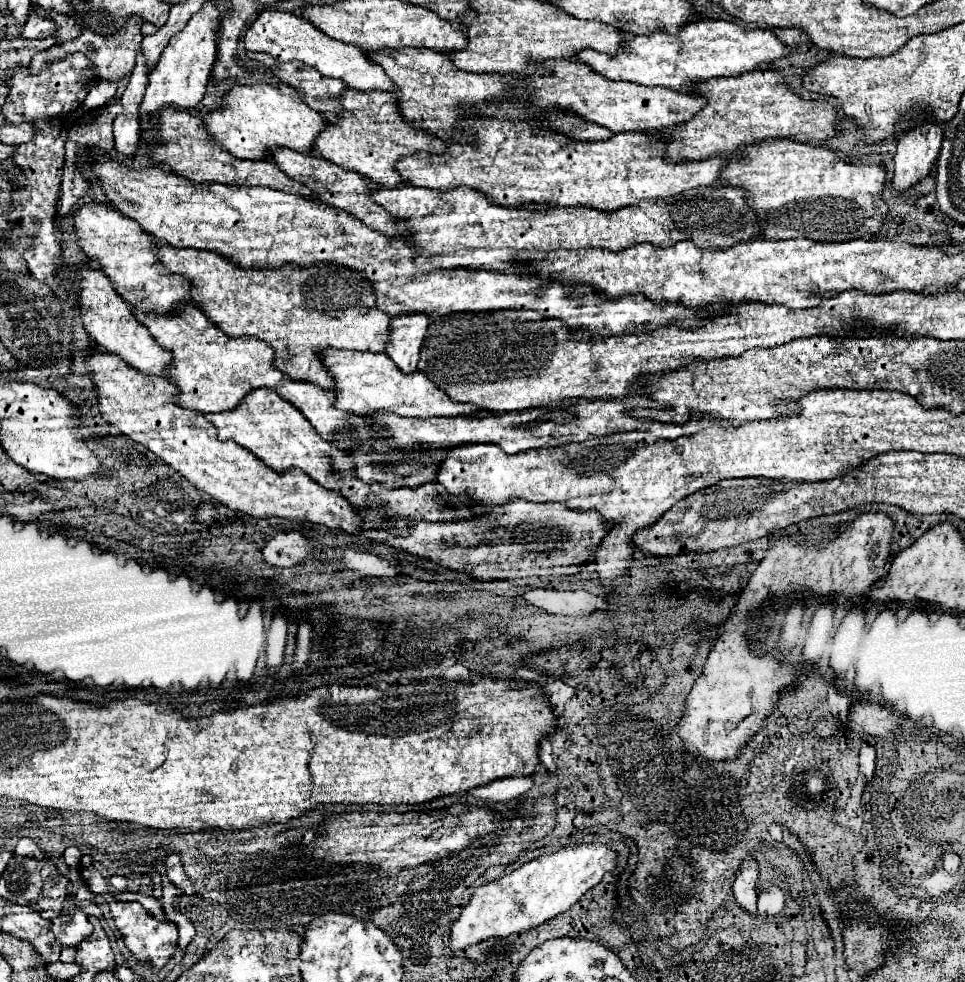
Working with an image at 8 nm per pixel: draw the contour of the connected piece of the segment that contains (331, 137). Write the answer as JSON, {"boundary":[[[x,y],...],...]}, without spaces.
{"boundary":[[[345,88],[339,96],[343,114],[337,116],[335,122],[329,122],[323,132],[313,142],[311,156],[325,158],[345,170],[359,172],[373,182],[385,188],[401,188],[403,180],[395,172],[395,162],[399,158],[411,156],[411,152],[437,152],[445,150],[445,142],[435,134],[413,130],[407,126],[397,110],[397,100],[391,92],[361,92],[353,88]]]}

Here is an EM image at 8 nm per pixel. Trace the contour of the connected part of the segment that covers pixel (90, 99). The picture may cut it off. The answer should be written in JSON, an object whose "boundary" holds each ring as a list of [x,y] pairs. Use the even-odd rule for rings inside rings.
{"boundary":[[[101,80],[99,84],[95,84],[89,90],[89,94],[87,94],[85,102],[83,102],[85,110],[93,110],[93,108],[99,108],[99,106],[105,106],[107,100],[115,96],[117,86],[119,86],[117,82],[109,82],[109,80]]]}

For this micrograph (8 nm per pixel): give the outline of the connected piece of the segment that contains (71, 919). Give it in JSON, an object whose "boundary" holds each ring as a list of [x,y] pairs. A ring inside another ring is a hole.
{"boundary":[[[81,908],[63,910],[51,924],[51,932],[55,934],[61,946],[77,946],[83,938],[91,934],[93,926],[87,920],[87,914]]]}

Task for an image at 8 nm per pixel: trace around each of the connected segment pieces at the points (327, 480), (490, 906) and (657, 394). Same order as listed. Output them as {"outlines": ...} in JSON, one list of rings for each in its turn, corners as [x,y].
{"outlines":[[[[269,388],[251,390],[251,394],[247,394],[233,410],[207,414],[205,418],[217,428],[217,438],[221,442],[237,442],[273,470],[283,472],[289,468],[299,468],[323,488],[343,494],[351,504],[357,506],[363,518],[363,528],[387,528],[391,534],[405,534],[409,520],[421,520],[421,502],[433,502],[433,498],[439,496],[433,492],[433,486],[439,484],[427,484],[419,490],[387,490],[383,486],[367,486],[359,482],[359,478],[351,478],[347,474],[347,458],[343,458],[343,450],[323,440],[307,418],[303,418],[303,414],[291,406],[291,402],[283,400]]],[[[603,844],[567,846],[523,864],[511,874],[477,888],[465,904],[461,916],[451,926],[451,950],[465,950],[489,938],[527,932],[569,910],[581,896],[597,886],[615,868],[615,854]]],[[[799,338],[787,342],[783,346],[775,346],[771,350],[747,350],[743,358],[725,358],[723,362],[695,362],[691,370],[677,370],[675,374],[665,374],[657,378],[653,384],[647,382],[643,390],[653,390],[649,398],[657,400],[659,404],[671,404],[669,410],[643,410],[637,408],[631,414],[637,418],[651,418],[657,422],[673,422],[683,424],[687,416],[693,412],[701,414],[715,414],[725,422],[745,424],[749,420],[767,420],[779,418],[787,412],[777,408],[777,402],[791,400],[799,402],[801,396],[813,392],[811,388],[823,386],[827,376],[821,378],[811,364],[811,338]]]]}

